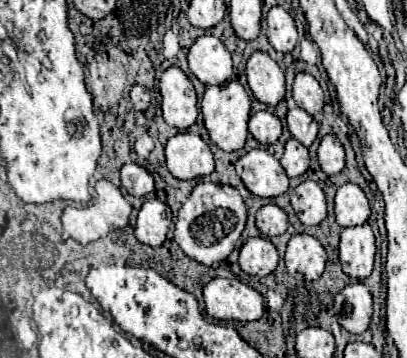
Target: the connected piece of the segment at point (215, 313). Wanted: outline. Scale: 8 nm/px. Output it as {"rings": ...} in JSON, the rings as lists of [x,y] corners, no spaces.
{"rings":[[[211,279],[203,287],[207,315],[221,321],[257,321],[263,315],[263,297],[237,279]]]}

